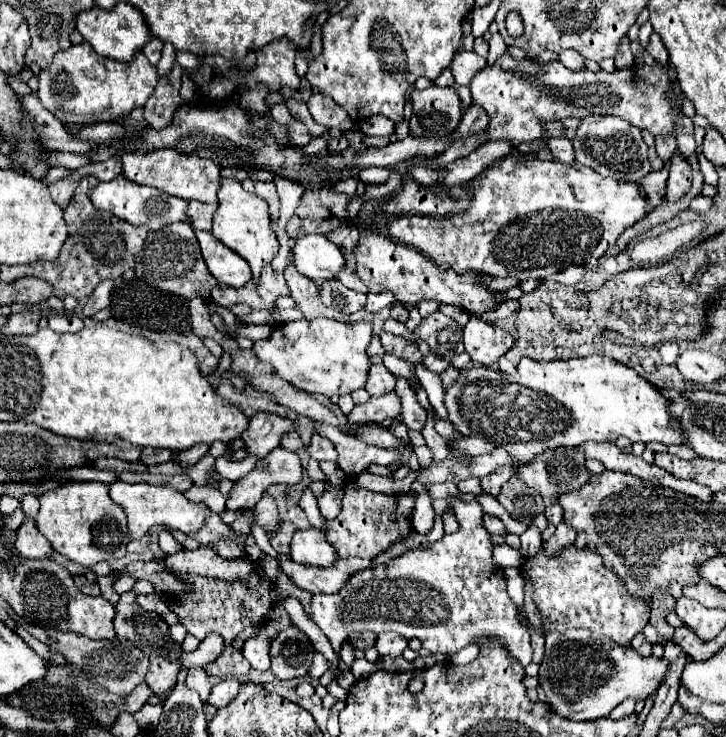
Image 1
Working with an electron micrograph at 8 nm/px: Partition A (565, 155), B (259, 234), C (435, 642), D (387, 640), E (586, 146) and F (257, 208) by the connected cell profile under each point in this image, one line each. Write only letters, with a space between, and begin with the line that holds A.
A
B F
C
D
E

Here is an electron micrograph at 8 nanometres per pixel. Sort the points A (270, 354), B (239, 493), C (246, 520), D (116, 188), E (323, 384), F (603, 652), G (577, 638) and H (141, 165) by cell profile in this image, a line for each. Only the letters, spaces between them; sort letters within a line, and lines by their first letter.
A E
B
C
D
F G
H

